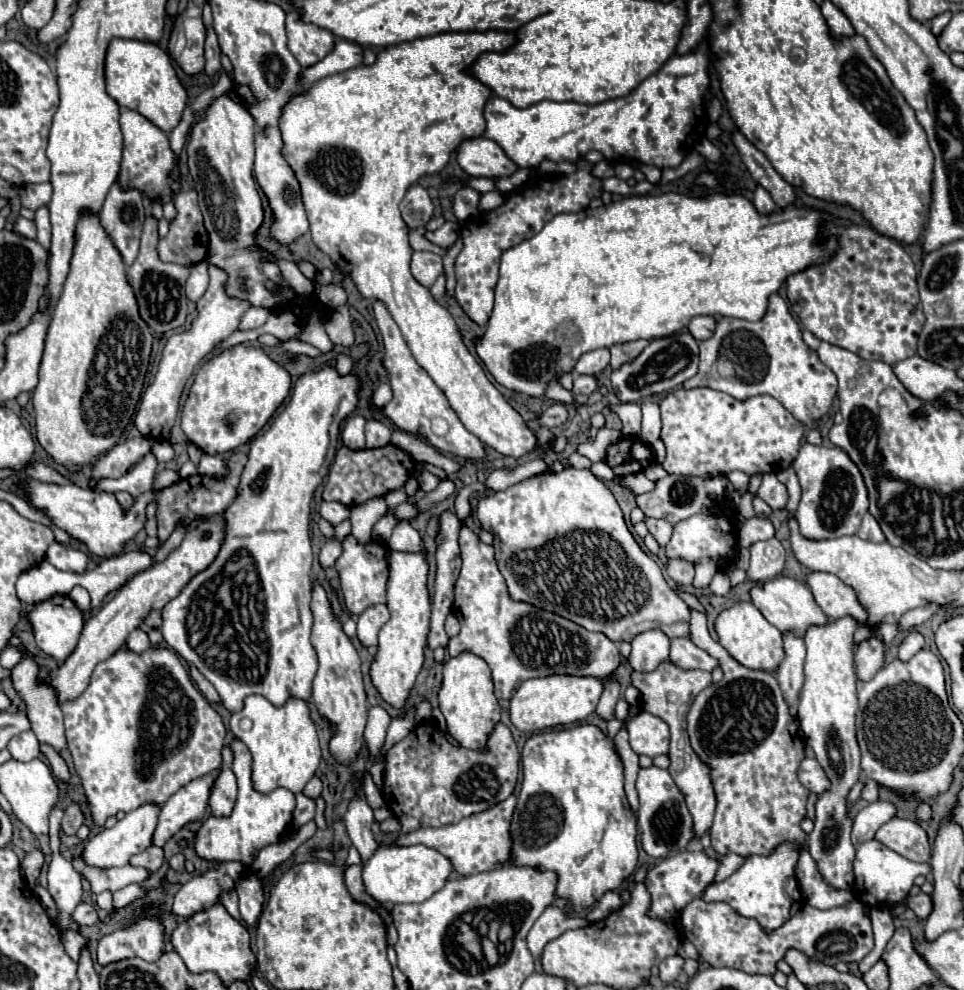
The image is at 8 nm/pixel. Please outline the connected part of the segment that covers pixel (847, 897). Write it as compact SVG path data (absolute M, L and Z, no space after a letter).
M807 849L800 854L795 874L806 903L812 907L832 909L832 907L842 907L842 905L854 901L854 895L850 891L834 889L830 883L824 881L822 873L818 871L818 865L814 863L814 859L810 857Z

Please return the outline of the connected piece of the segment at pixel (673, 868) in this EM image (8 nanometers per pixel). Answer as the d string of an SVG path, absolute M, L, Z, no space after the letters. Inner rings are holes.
M682 851L678 855L662 859L646 873L644 879L644 885L650 893L650 909L646 915L666 923L670 922L674 913L682 911L682 907L686 907L696 897L702 897L706 887L714 883L718 867L720 867L720 859L708 857L704 851Z

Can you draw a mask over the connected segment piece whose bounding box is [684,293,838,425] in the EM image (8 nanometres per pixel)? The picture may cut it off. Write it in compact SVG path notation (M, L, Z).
M774 293L768 299L764 317L756 323L730 317L718 319L714 335L700 343L698 373L688 379L684 387L710 387L730 393L740 401L756 397L758 393L768 393L776 397L800 423L810 425L828 413L838 391L838 379L820 361L818 353L802 341L800 325L790 315L784 299Z

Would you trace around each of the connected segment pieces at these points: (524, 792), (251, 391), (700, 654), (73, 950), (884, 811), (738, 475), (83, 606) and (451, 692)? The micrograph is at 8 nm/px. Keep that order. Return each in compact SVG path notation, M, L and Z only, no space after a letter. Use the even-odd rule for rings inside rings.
M582 723L532 735L522 749L524 781L512 817L512 865L550 869L558 873L558 897L566 897L576 911L592 907L606 891L620 889L638 863L636 815L624 793L624 767L614 741L596 725Z
M236 345L216 353L196 373L182 409L182 431L190 443L208 455L232 451L250 441L290 395L290 373L262 349Z
M678 637L670 641L670 657L672 663L678 663L678 667L698 667L704 671L712 671L716 669L720 663L718 659L710 657L706 651L694 647L694 643L688 637Z
M64 931L64 933L62 933L62 941L64 941L66 953L68 953L74 961L80 961L80 953L82 953L84 947L88 947L88 939L86 939L80 931Z
M880 801L870 803L862 811L858 811L858 815L854 817L854 825L852 825L852 845L858 847L860 843L870 841L874 833L878 831L878 827L890 821L894 815L896 815L894 805L880 803Z
M730 471L726 477L730 479L730 483L734 485L734 489L736 489L740 495L746 493L746 483L748 483L748 475L746 475L746 473L742 473L742 471Z
M76 585L69 594L70 599L80 607L80 610L87 612L90 610L91 598L86 589Z
M460 653L444 663L442 685L438 691L438 707L446 719L448 733L466 749L486 753L488 737L500 723L500 707L492 691L490 669L484 659L472 653Z

